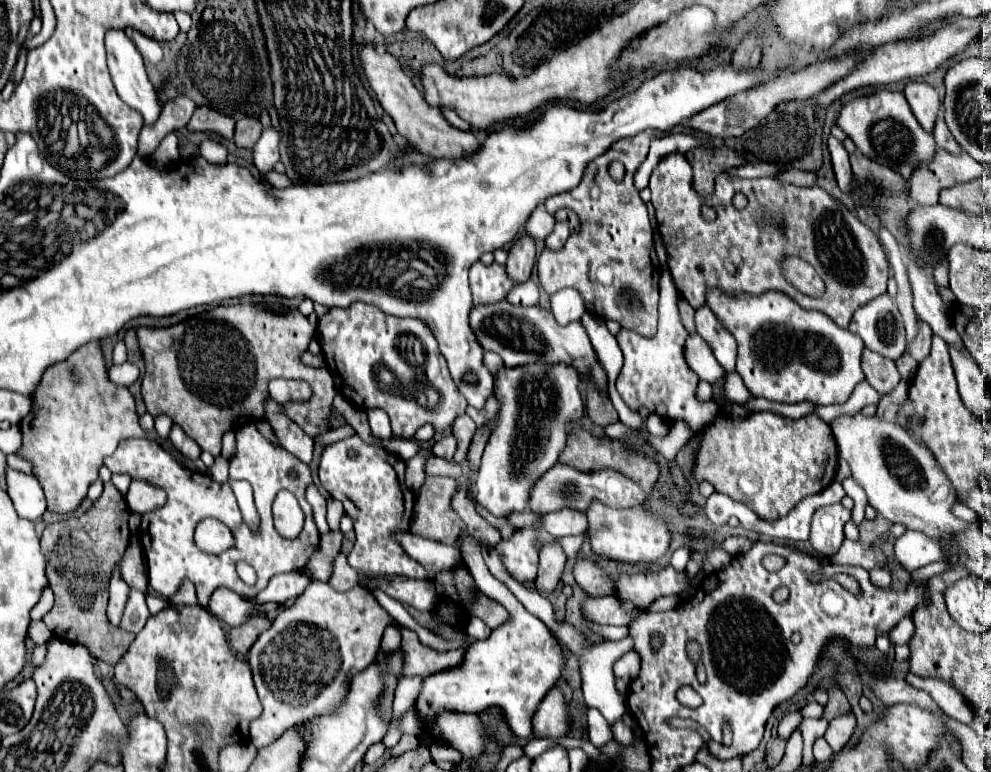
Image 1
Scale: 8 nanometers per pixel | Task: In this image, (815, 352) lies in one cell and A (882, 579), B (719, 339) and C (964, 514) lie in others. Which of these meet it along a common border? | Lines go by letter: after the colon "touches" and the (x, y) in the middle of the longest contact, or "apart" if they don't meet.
A: apart
B: touches (729, 332)
C: apart

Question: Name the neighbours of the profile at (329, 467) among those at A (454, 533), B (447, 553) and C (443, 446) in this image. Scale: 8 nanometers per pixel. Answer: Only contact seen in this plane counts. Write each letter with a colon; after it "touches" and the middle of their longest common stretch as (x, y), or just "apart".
A: touches (412, 512)
B: touches (410, 554)
C: apart

